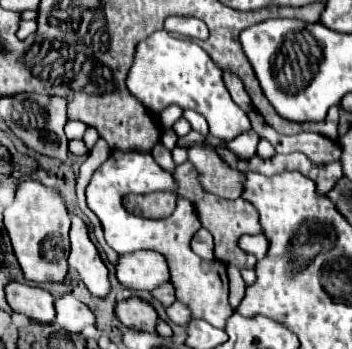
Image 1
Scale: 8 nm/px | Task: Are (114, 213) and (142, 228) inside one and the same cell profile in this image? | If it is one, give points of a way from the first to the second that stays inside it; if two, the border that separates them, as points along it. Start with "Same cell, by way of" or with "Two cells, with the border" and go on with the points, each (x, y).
Same cell, by way of (141, 229)

